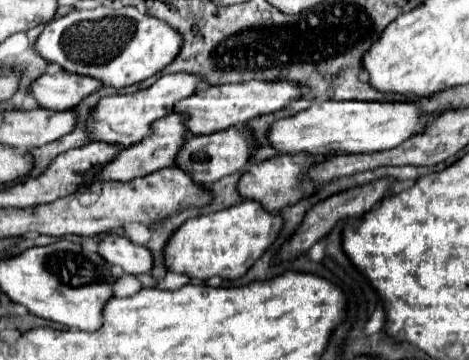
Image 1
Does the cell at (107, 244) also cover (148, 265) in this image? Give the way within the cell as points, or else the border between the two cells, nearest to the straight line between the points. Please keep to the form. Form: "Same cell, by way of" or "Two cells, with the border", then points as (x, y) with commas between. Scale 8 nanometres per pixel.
Same cell, by way of (119, 260)

